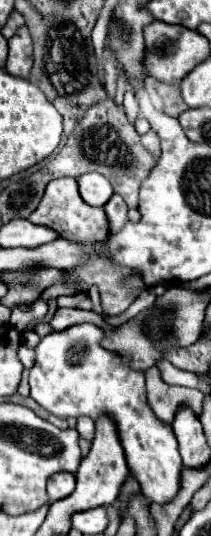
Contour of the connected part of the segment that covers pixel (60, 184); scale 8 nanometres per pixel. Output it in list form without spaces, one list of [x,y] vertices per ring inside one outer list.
[[[61,177],[61,179],[53,179],[47,189],[45,195],[39,203],[39,207],[31,213],[29,217],[31,223],[39,223],[39,225],[47,225],[53,227],[55,231],[59,231],[63,237],[71,239],[71,241],[81,241],[81,243],[95,243],[95,241],[105,241],[107,239],[107,217],[105,211],[99,207],[91,207],[87,205],[81,195],[79,195],[79,187],[77,187],[77,179],[75,177]]]

